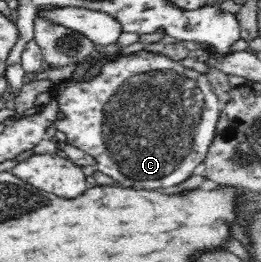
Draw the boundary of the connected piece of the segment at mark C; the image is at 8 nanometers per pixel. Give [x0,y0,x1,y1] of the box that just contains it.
[49,49,222,189]

